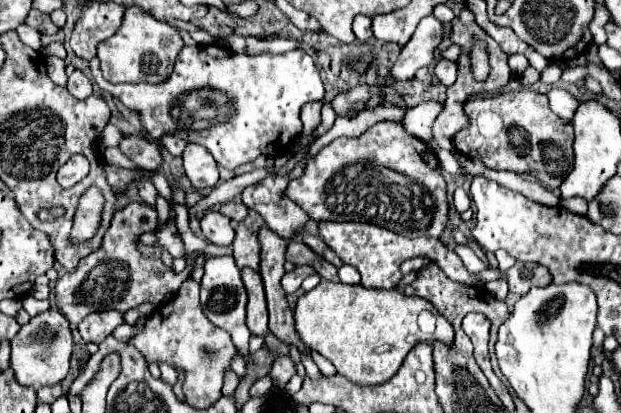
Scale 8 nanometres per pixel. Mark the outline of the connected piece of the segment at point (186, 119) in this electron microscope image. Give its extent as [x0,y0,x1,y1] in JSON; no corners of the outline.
[90,44,324,170]

